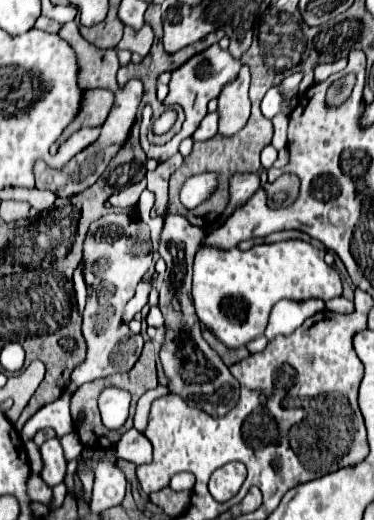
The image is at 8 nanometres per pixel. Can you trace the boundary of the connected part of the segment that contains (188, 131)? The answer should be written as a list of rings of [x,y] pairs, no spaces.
[[[212,45],[210,49],[194,55],[180,69],[172,71],[170,93],[164,99],[164,105],[182,105],[184,111],[186,111],[186,119],[184,119],[184,125],[182,125],[180,133],[174,135],[166,145],[160,145],[160,147],[158,145],[146,145],[146,147],[142,147],[146,151],[146,155],[154,157],[156,161],[166,161],[170,155],[176,155],[180,141],[186,139],[186,137],[190,137],[198,129],[198,125],[204,119],[204,115],[208,113],[208,109],[206,109],[208,101],[220,95],[224,83],[228,83],[230,79],[234,79],[238,75],[238,69],[240,69],[240,61],[238,59],[232,59],[232,55],[228,51],[222,51],[218,45]]]

